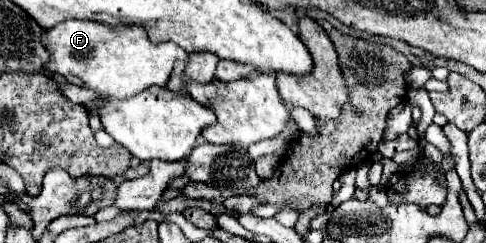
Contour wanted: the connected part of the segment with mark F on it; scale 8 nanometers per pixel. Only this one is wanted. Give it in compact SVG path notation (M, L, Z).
M65 20L57 24L55 28L45 32L45 46L51 52L51 60L45 64L45 70L61 74L69 84L85 86L91 90L97 90L109 98L131 98L133 94L143 92L149 86L165 86L165 82L171 78L175 62L189 60L189 54L181 50L175 42L159 42L153 44L149 38L149 30L137 24L121 24L121 26L109 26L103 22L93 20Z

